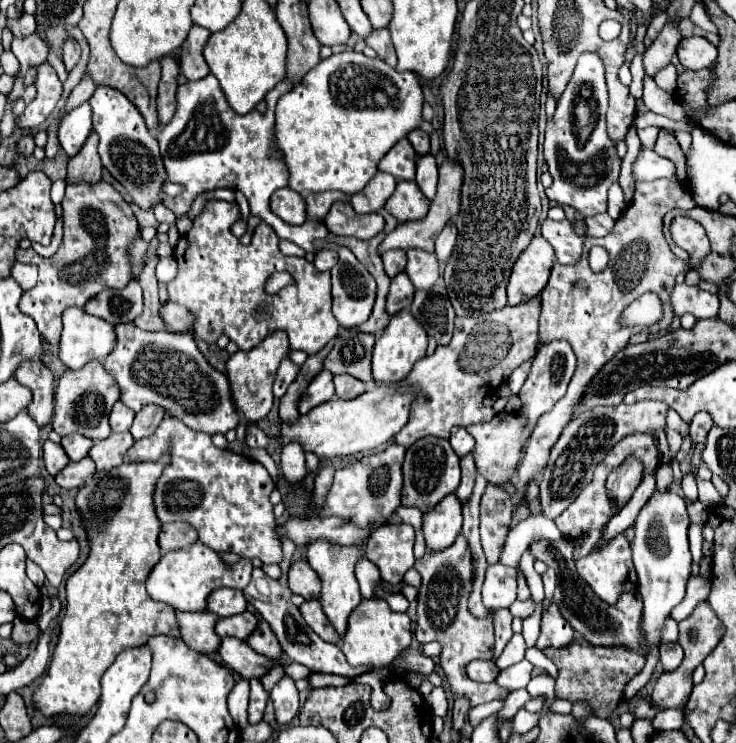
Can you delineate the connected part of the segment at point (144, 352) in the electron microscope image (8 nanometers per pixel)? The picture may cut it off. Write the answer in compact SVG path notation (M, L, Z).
M119 323L115 325L117 333L117 347L105 359L105 371L113 375L115 383L121 389L121 401L131 407L133 411L141 411L141 407L155 403L161 405L169 415L183 421L187 427L195 431L203 431L209 435L225 433L235 429L239 423L239 411L235 409L235 401L231 395L231 383L225 373L217 371L209 365L209 361L199 351L193 335L189 333L173 333L173 331L143 331L133 323Z

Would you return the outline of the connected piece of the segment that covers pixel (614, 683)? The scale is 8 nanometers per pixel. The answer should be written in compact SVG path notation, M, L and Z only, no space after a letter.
M579 635L571 651L545 649L543 653L557 665L557 671L559 671L559 677L555 683L557 697L567 699L571 703L577 699L585 699L593 705L595 715L599 715L601 719L609 719L617 711L617 707L625 699L627 683L637 673L641 673L646 662L643 655L635 655L633 651L611 651L609 647L591 647L591 643L587 643Z

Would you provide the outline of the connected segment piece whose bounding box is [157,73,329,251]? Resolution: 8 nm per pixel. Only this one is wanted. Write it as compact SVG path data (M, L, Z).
M211 73L199 81L187 81L185 85L179 85L177 111L173 119L161 129L157 141L161 145L169 181L181 183L185 191L177 197L163 197L163 205L169 207L175 215L185 215L191 207L191 201L199 193L219 187L237 189L247 197L251 215L261 217L265 223L269 223L279 239L293 241L305 251L315 251L313 241L325 239L329 233L321 221L307 219L302 225L287 225L269 207L271 195L277 189L289 185L287 165L283 163L283 155L279 155L279 149L275 147L273 127L275 113L269 111L269 103L266 113L253 109L247 115L235 115L235 111L227 107L219 81Z

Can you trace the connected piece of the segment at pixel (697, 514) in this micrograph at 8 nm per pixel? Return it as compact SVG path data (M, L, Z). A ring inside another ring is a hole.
M697 501L697 503L689 503L687 509L689 509L689 515L691 515L691 523L705 523L705 519L707 519L707 505Z

